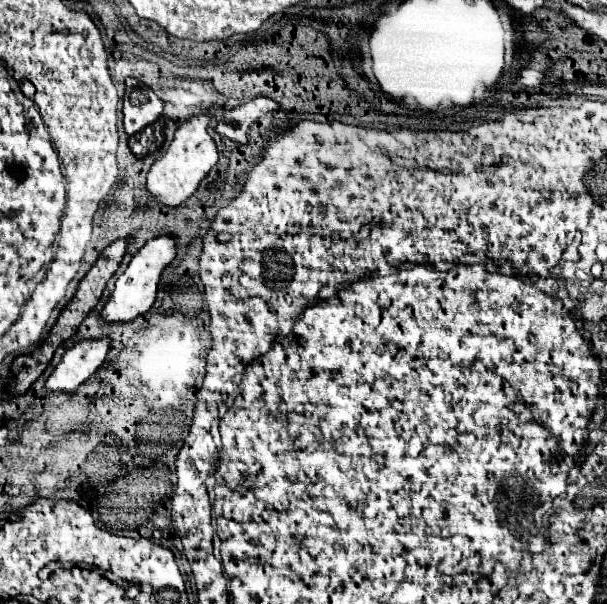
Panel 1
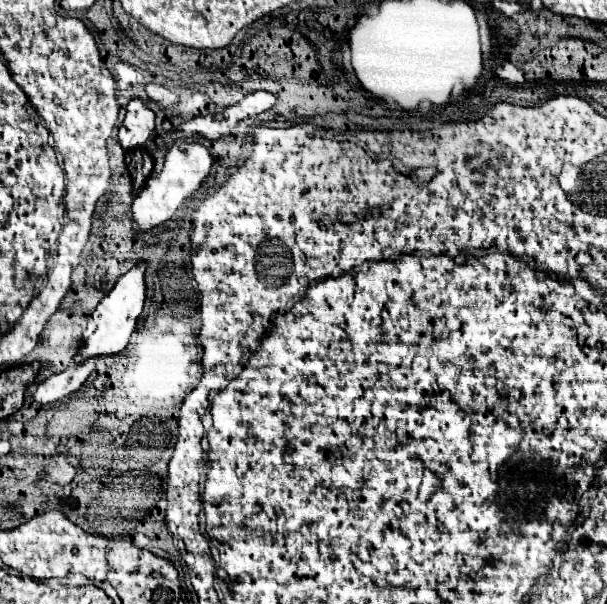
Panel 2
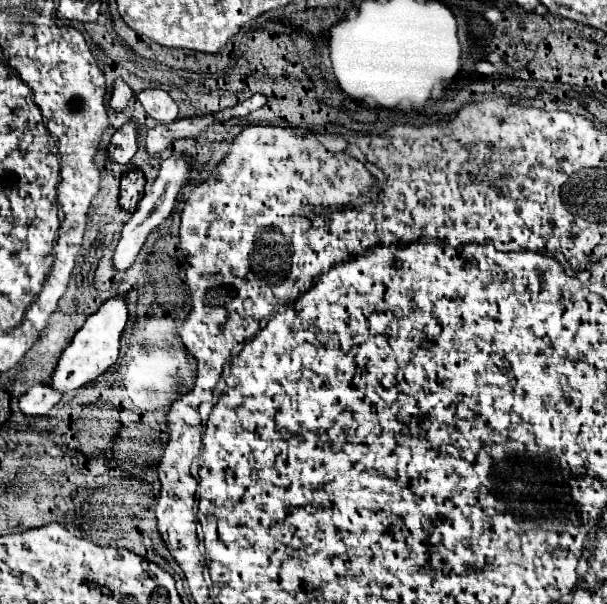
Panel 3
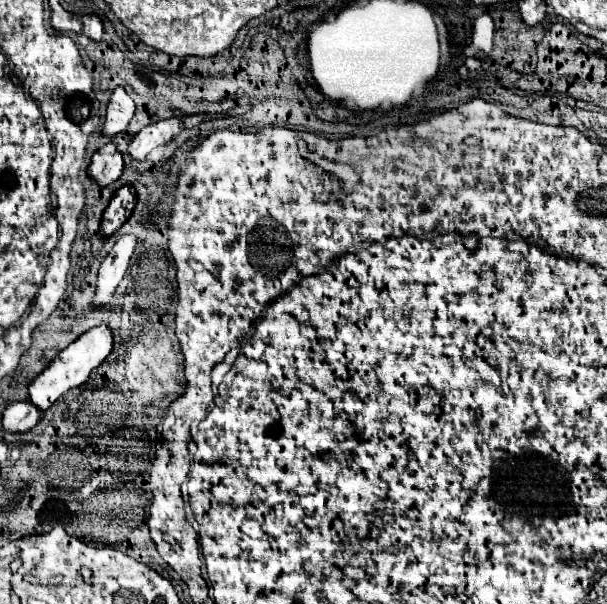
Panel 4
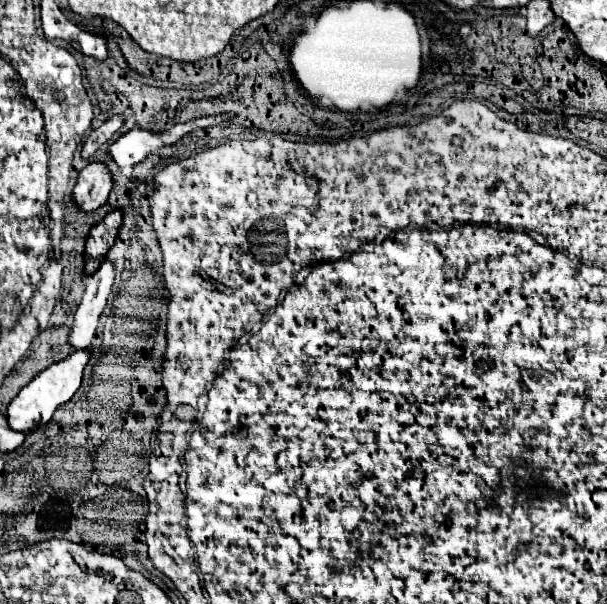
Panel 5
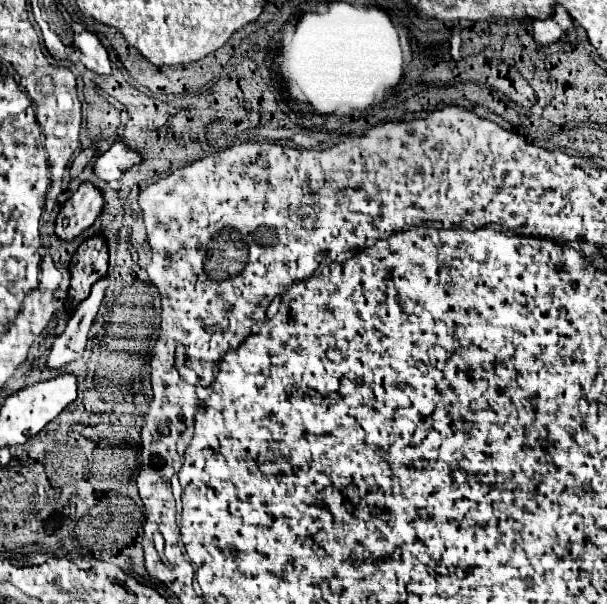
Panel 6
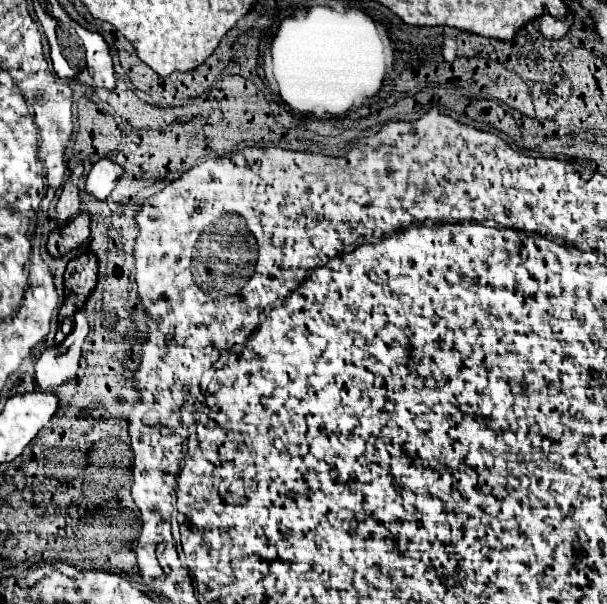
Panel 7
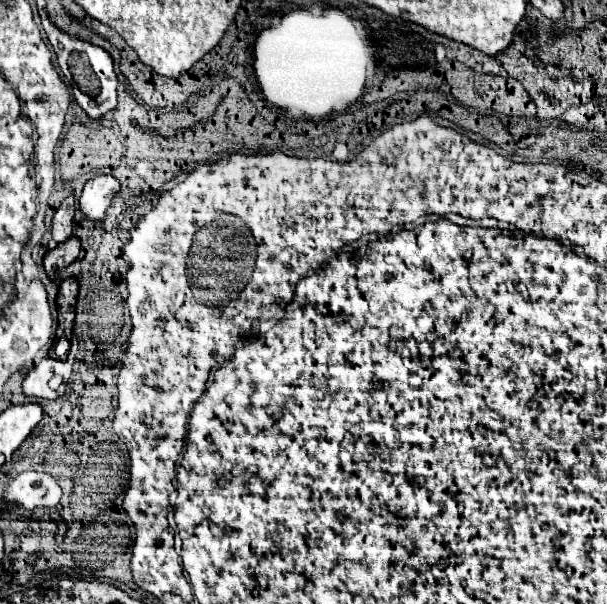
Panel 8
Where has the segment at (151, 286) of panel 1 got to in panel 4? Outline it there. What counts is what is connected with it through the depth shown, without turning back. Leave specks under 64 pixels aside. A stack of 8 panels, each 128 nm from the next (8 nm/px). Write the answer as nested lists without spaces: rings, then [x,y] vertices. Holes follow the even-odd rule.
[[[96,326],[90,328],[86,334],[82,334],[76,342],[72,342],[68,348],[58,352],[58,356],[34,378],[34,382],[28,386],[28,402],[32,402],[40,412],[46,412],[62,394],[66,394],[72,388],[78,388],[84,384],[90,376],[90,372],[106,360],[106,356],[112,352],[112,334],[108,326]]]

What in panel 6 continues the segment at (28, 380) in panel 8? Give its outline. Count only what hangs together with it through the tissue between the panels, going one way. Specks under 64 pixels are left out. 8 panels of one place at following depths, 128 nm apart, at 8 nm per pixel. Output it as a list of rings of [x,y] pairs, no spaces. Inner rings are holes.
[[[108,278],[96,282],[90,296],[78,304],[76,312],[68,320],[66,330],[54,340],[54,344],[50,348],[50,354],[46,358],[48,370],[62,370],[66,364],[70,364],[72,360],[82,356],[86,342],[88,342],[88,332],[90,332],[92,320],[102,304],[106,286],[108,286]]]

